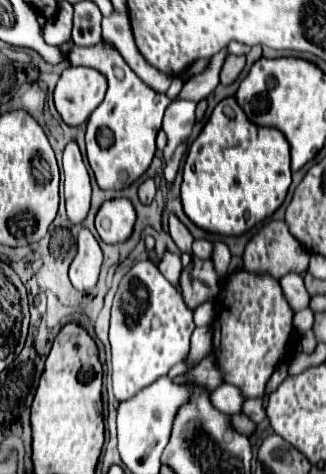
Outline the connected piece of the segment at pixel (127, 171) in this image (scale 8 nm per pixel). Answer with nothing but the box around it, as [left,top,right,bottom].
[72,45,166,189]

